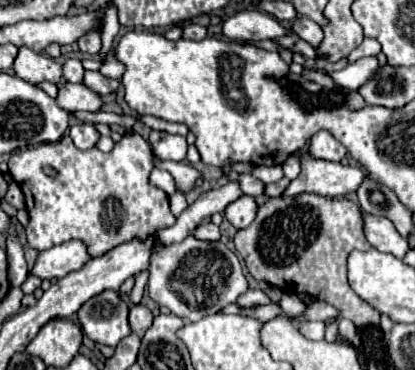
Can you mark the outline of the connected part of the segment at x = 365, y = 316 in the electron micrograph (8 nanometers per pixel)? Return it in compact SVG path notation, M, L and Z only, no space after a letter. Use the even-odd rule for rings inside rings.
M315 193L271 197L257 207L253 223L237 231L233 243L255 279L287 293L327 301L341 309L341 317L351 319L357 327L379 325L379 313L347 281L349 251L367 251L371 247L363 233L363 213L353 201L329 199Z

